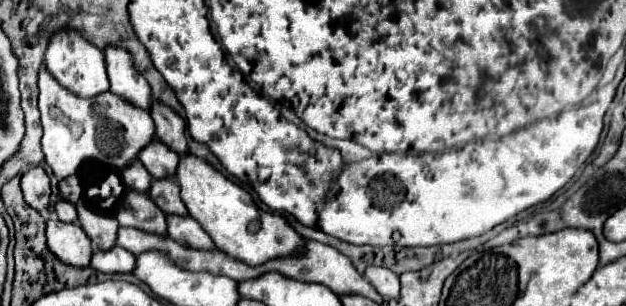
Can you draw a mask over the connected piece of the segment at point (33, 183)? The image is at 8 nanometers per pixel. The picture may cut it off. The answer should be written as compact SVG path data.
M32 164L26 170L26 174L22 174L20 186L24 192L24 200L38 212L46 214L48 198L50 198L50 180L48 180L48 174L44 172L44 168L40 164Z

